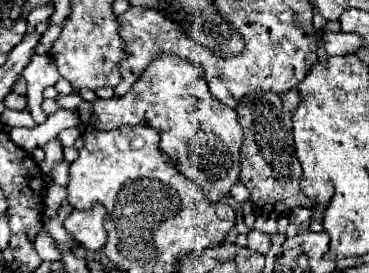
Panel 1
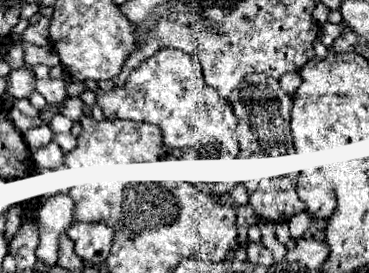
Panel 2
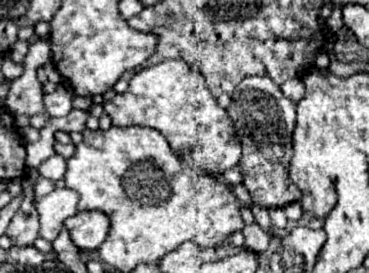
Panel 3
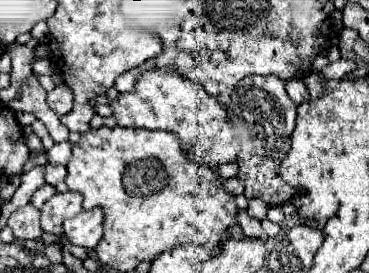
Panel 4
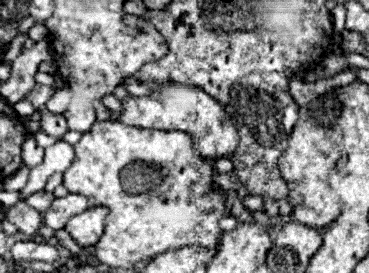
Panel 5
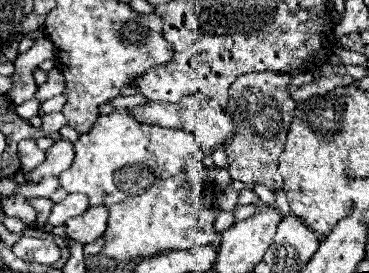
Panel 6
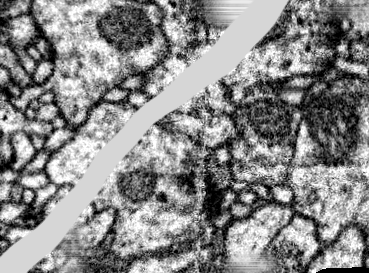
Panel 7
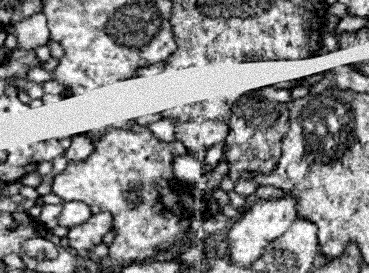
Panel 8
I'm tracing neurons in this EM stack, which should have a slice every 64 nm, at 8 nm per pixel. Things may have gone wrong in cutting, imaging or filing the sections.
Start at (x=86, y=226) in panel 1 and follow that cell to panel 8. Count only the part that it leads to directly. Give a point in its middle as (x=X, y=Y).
(x=83, y=238)

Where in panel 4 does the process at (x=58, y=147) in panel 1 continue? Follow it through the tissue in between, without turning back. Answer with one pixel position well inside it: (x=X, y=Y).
(x=54, y=173)

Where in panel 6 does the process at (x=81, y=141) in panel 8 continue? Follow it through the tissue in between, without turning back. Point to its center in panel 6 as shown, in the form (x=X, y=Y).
(x=61, y=154)

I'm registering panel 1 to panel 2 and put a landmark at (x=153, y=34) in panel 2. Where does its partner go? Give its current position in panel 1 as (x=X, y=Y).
(x=155, y=44)

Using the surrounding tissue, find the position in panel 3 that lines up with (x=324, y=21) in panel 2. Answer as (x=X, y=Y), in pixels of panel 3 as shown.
(x=325, y=28)

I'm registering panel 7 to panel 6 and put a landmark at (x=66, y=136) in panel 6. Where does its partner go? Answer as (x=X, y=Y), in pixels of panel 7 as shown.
(x=59, y=129)

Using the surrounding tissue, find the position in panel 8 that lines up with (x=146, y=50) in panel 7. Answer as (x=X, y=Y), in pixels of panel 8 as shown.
(x=150, y=44)

